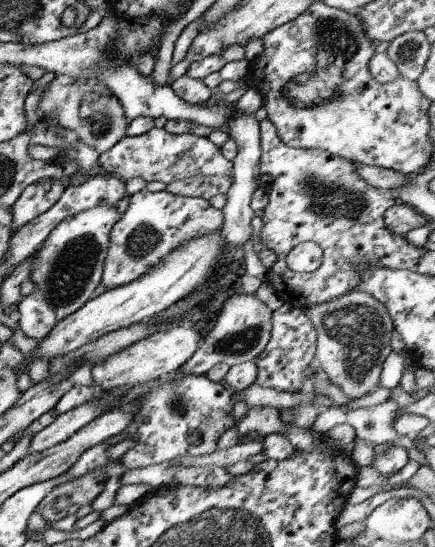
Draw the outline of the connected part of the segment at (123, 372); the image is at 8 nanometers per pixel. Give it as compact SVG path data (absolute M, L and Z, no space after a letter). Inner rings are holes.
M179 324L165 331L155 331L147 339L143 337L131 347L125 347L115 355L109 355L97 367L93 365L93 369L90 370L91 379L100 390L109 391L123 385L141 385L145 381L162 378L188 361L199 347L199 341L201 336L191 325Z

